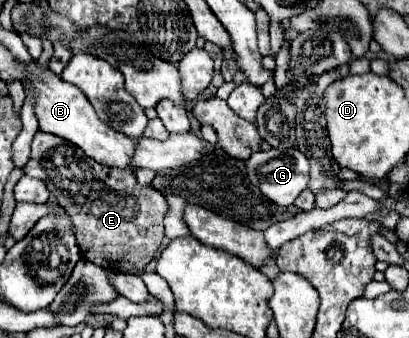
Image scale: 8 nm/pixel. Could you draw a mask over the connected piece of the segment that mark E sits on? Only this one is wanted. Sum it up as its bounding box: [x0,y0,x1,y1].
[24,132,168,272]

